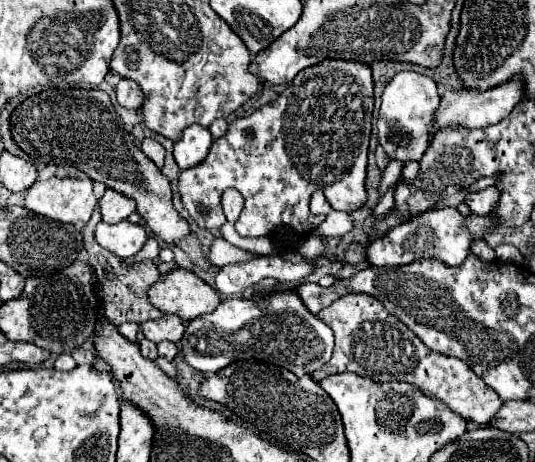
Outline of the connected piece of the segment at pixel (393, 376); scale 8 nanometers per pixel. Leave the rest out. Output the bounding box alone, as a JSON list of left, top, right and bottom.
[313,296,503,424]

